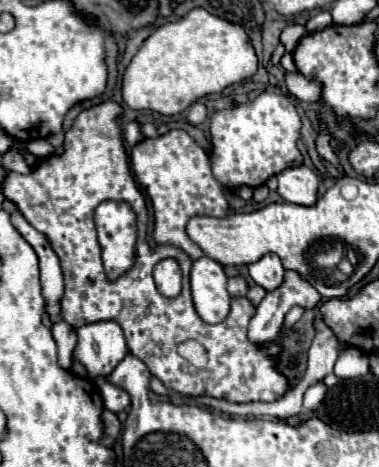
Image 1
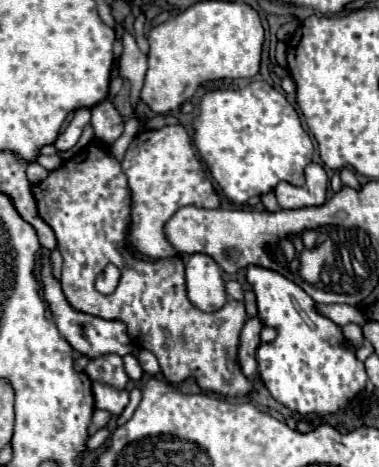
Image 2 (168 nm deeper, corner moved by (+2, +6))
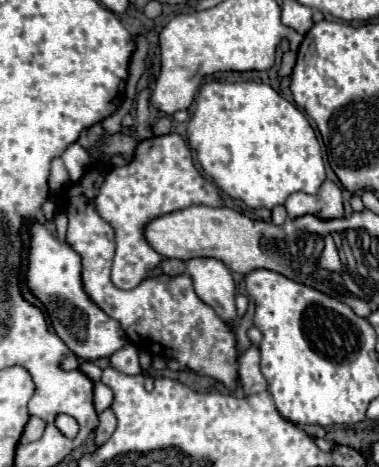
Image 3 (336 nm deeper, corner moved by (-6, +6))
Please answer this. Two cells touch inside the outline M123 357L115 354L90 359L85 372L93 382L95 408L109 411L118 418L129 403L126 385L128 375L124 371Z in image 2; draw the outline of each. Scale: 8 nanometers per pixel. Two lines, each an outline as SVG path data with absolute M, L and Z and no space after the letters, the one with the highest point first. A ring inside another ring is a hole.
M115 354L103 355L97 359L90 359L85 372L92 382L110 385L113 389L123 390L129 382L124 371L123 357Z
M93 382L95 408L109 411L118 418L129 403L129 391L113 389L110 385Z

